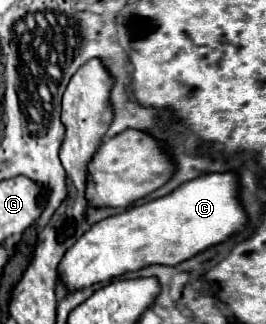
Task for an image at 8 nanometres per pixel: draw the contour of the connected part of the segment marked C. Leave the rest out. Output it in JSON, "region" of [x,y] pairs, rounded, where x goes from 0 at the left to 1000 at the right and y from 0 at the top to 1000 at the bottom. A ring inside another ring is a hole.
{"region":[[[767,537],[684,568],[632,605],[496,636],[346,691],[226,802],[218,889],[286,901],[571,815],[662,821],[782,759],[842,747],[925,698],[925,660],[887,593],[887,537]]]}

